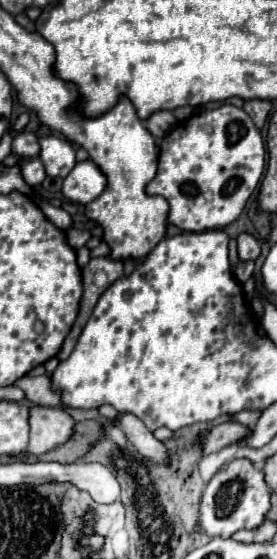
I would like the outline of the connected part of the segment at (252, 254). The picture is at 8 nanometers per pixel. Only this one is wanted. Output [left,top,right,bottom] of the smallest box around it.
[238,233,260,261]

